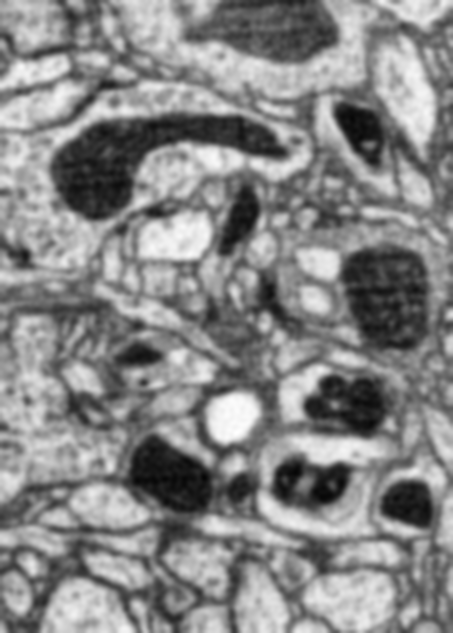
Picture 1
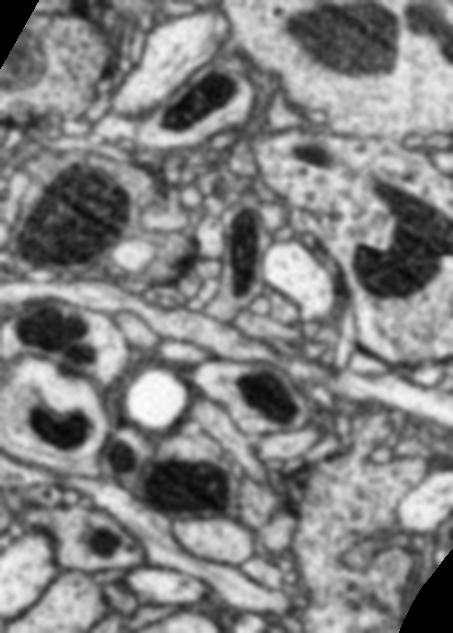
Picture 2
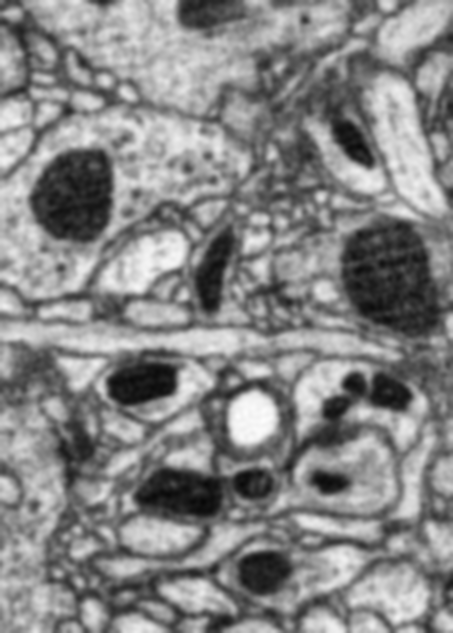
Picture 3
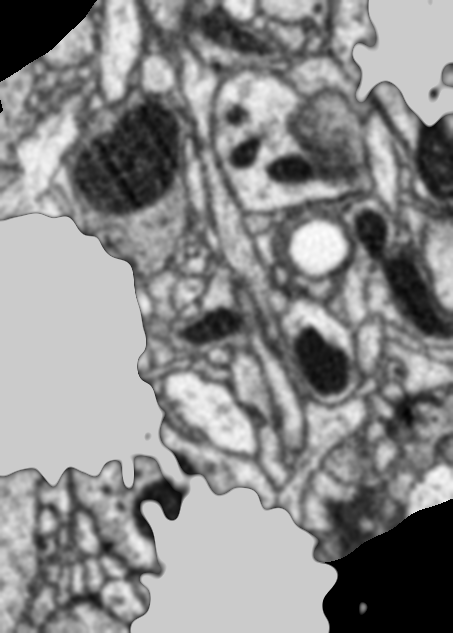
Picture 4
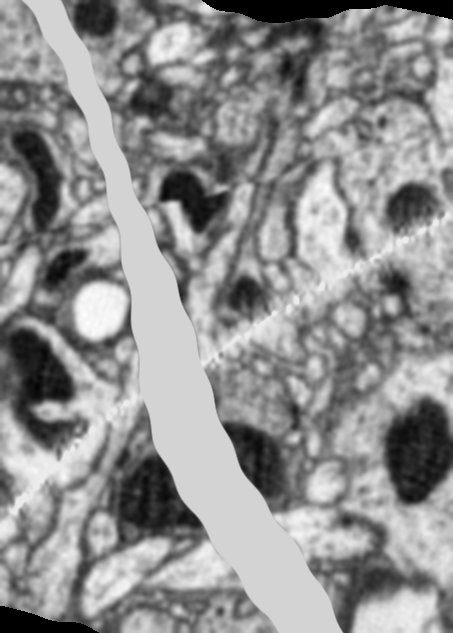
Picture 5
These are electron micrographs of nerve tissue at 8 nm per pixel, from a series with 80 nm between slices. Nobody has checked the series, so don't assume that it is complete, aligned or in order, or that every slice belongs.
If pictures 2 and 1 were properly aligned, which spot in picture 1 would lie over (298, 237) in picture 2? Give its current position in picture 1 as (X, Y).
(188, 208)

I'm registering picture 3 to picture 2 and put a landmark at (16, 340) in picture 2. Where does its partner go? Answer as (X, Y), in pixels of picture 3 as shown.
(400, 409)

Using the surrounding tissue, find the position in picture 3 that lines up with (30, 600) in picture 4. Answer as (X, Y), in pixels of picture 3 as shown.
(42, 32)

